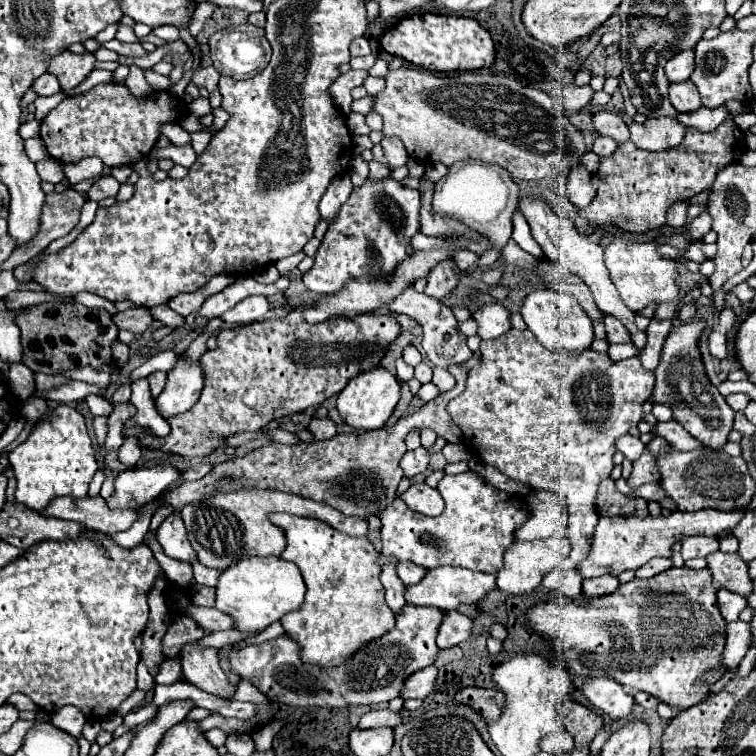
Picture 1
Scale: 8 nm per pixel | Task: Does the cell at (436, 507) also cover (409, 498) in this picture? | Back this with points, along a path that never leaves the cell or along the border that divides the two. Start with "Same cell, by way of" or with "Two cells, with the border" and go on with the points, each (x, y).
Same cell, by way of (422, 502)

